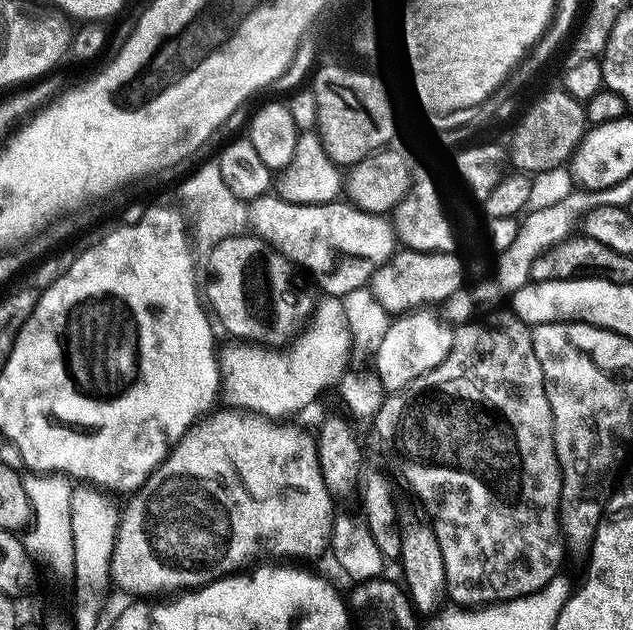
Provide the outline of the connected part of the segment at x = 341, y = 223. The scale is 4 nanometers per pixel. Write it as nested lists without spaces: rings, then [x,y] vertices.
[[[267,194],[252,202],[252,228],[267,244],[271,244],[277,252],[288,257],[306,274],[314,268],[314,252],[318,250],[324,252],[324,240],[328,240],[328,246],[330,246],[330,240],[336,240],[332,244],[336,244],[338,248],[348,248],[346,238],[352,236],[348,234],[348,228],[366,232],[366,234],[354,234],[354,236],[366,238],[360,242],[362,246],[360,254],[368,260],[348,260],[344,262],[344,266],[340,266],[338,272],[324,274],[322,278],[312,278],[313,283],[325,295],[339,298],[358,289],[365,289],[370,283],[371,276],[374,275],[372,266],[376,266],[376,262],[380,262],[384,256],[393,256],[396,251],[395,232],[388,232],[388,226],[384,226],[384,222],[378,222],[378,216],[372,220],[372,212],[370,212],[370,218],[366,218],[366,213],[356,214],[356,207],[348,210],[348,202],[293,204],[277,194]]]

